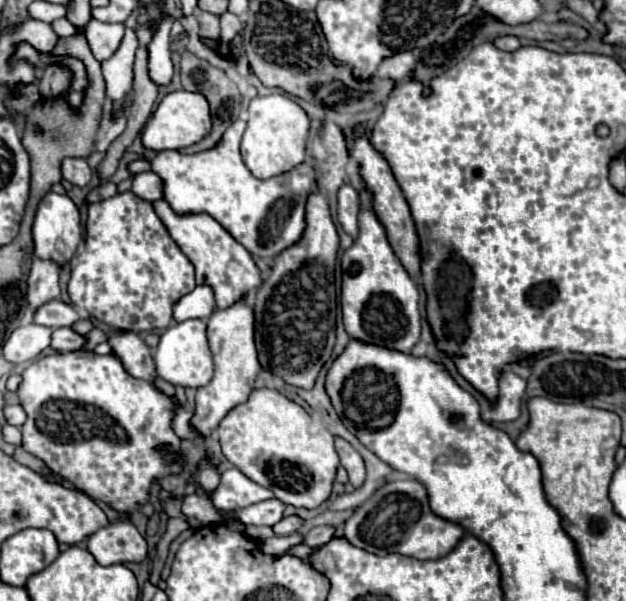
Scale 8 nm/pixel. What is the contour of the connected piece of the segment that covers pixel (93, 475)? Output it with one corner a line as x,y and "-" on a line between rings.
70,351
36,359
22,373
18,399
28,415
22,425
22,447
42,459
52,473
70,481
88,497
108,503
118,513
132,515
140,511
150,499
152,481
162,481
164,477
178,475
186,469
182,459
168,459
182,451
182,441
172,429
176,409
174,401
158,391
150,381
128,375
116,355

